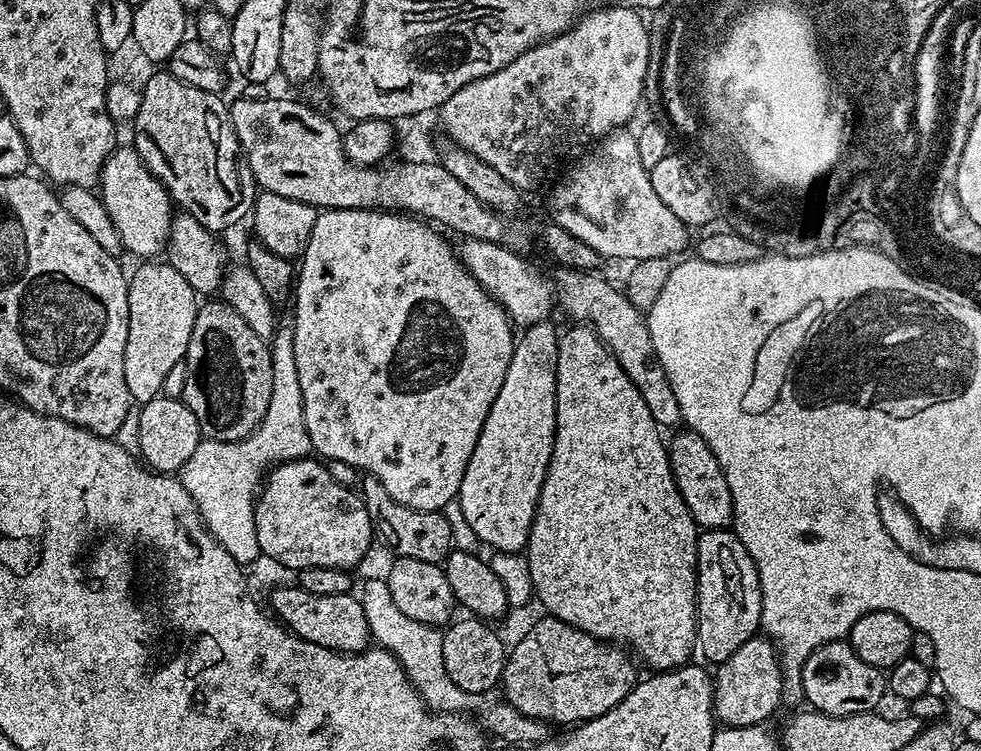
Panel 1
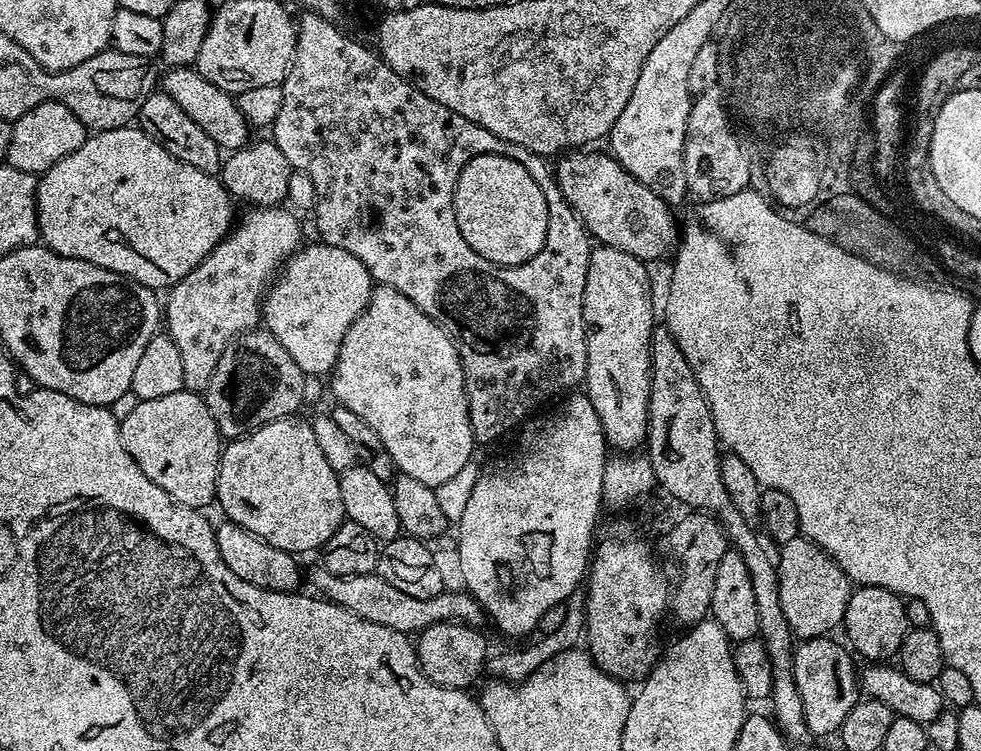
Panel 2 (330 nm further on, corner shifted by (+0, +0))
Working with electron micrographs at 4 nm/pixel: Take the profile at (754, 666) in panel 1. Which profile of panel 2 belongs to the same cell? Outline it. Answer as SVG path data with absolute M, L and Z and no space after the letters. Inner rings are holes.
M795 536L790 542L779 545L780 556L775 557L778 574L778 598L782 602L782 614L790 626L793 637L801 641L827 637L841 627L850 602L854 585L847 574L805 536Z

